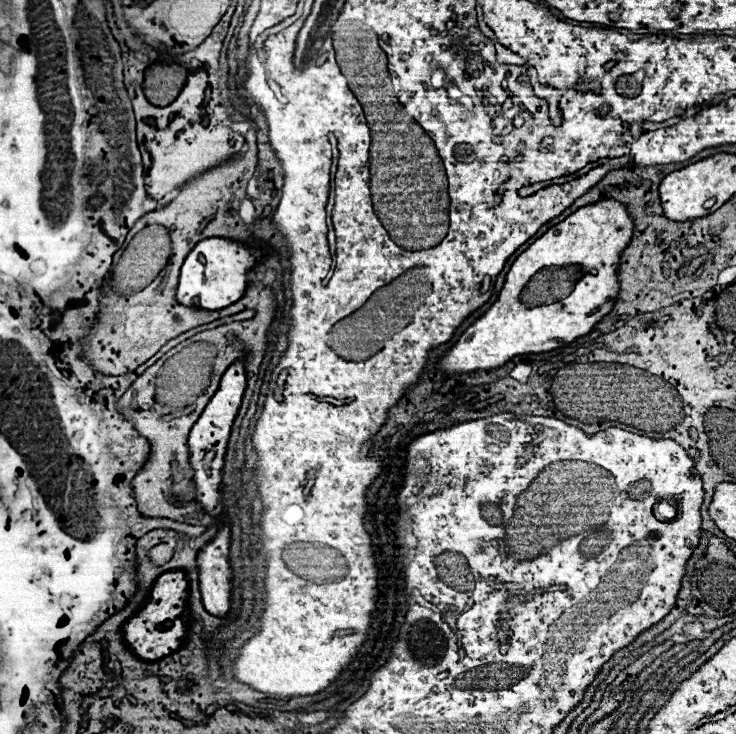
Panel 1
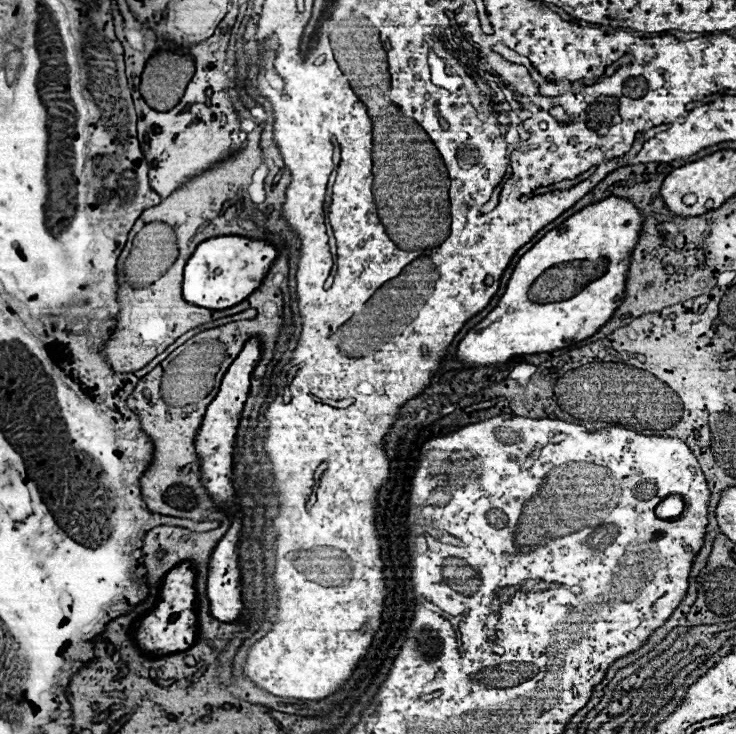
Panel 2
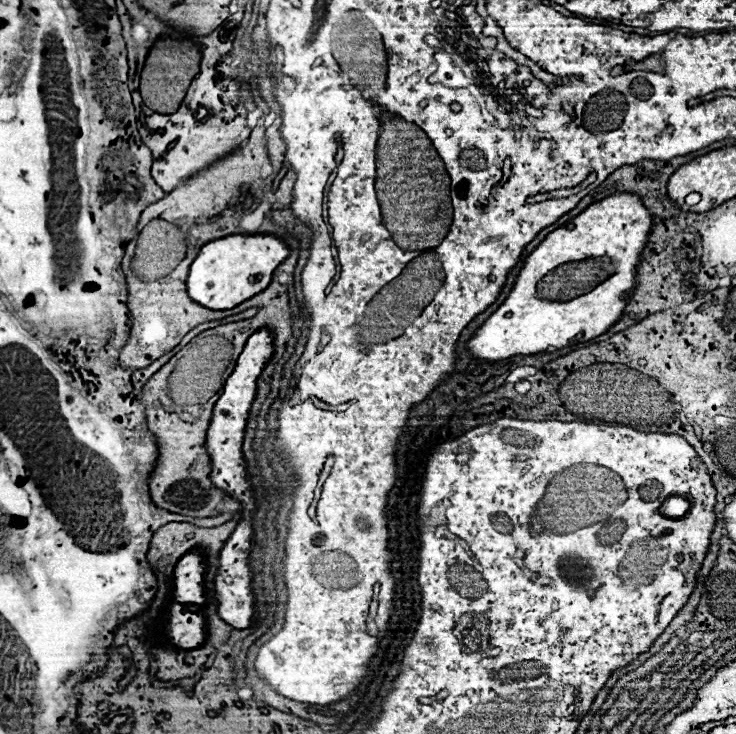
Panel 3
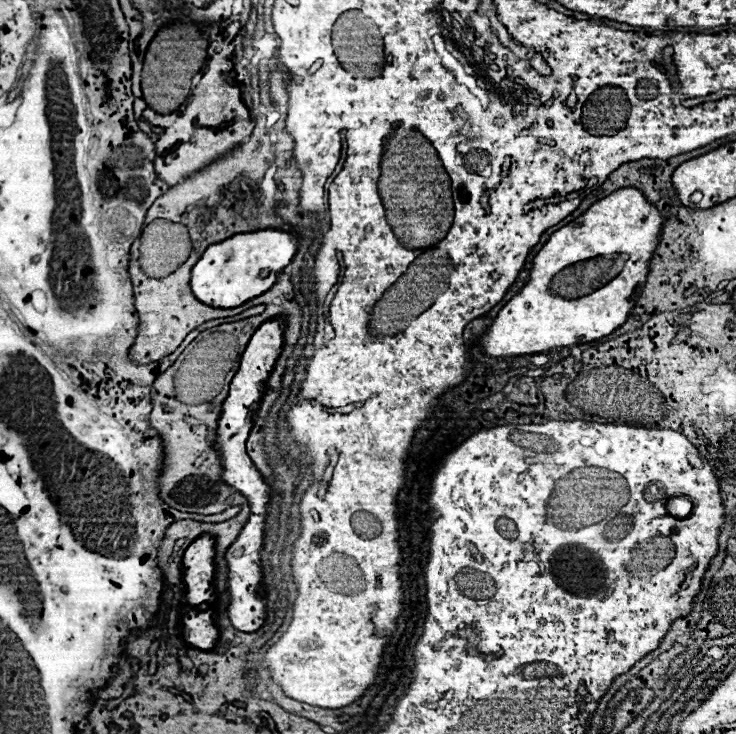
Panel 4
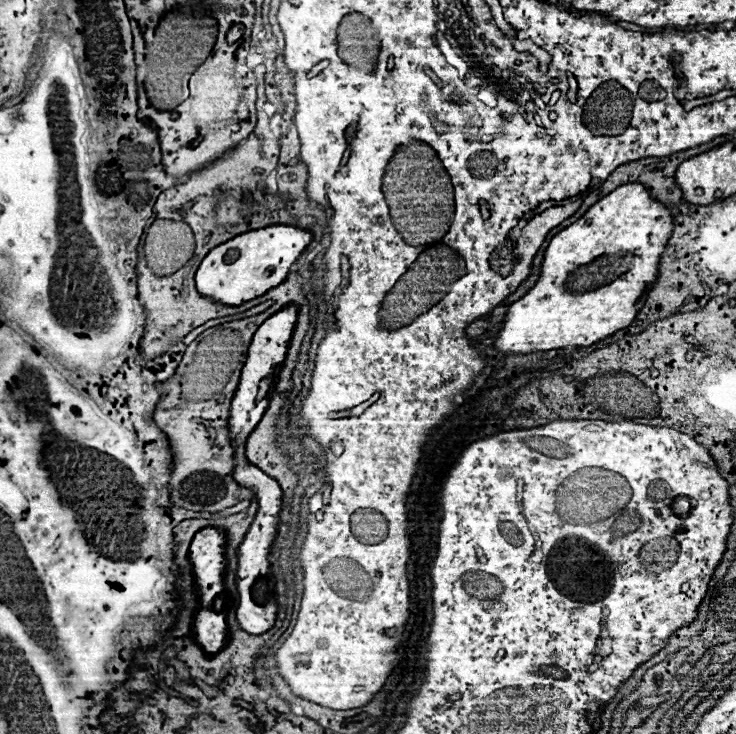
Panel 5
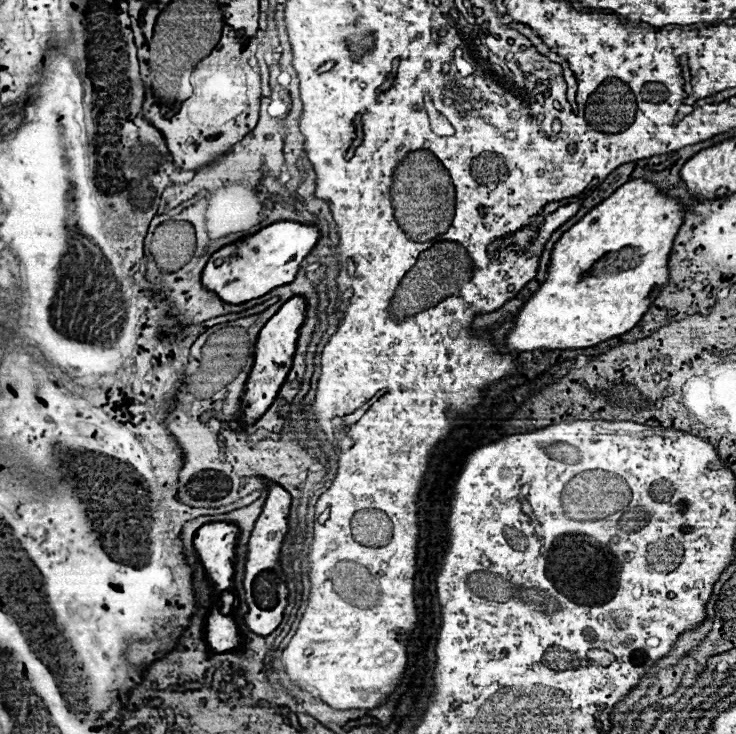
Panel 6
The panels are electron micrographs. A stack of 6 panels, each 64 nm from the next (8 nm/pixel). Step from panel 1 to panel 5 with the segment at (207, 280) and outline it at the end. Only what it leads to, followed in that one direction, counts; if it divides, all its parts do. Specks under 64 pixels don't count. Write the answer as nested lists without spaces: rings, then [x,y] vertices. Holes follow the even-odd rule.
[[[274,224],[240,234],[216,246],[202,260],[200,268],[196,270],[196,288],[202,296],[208,296],[220,304],[240,306],[276,288],[276,284],[282,284],[290,274],[290,266],[298,260],[298,256],[306,250],[310,242],[312,242],[312,234],[308,230],[302,230],[298,226],[284,226],[284,224]]]

